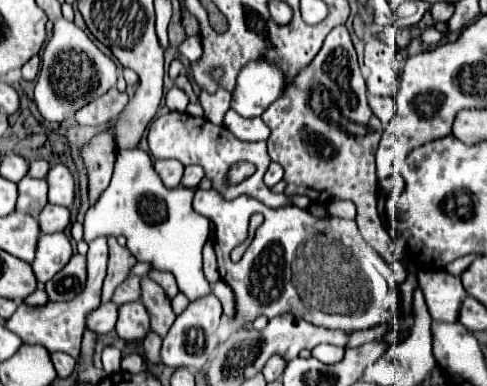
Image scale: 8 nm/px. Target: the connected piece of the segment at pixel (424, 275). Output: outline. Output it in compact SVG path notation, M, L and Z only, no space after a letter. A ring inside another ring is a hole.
M419 270L417 282L425 294L431 318L457 322L459 304L467 296L461 278L445 270Z

